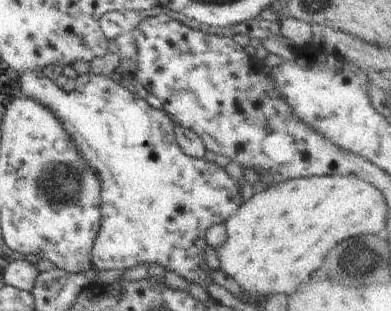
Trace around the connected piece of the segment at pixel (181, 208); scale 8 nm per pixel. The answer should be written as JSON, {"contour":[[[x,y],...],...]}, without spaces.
{"contour":[[[32,70],[18,76],[20,97],[33,99],[47,107],[67,130],[85,163],[101,179],[100,229],[91,251],[94,270],[116,269],[125,271],[138,265],[160,265],[165,271],[174,271],[188,283],[196,283],[206,290],[210,268],[204,259],[206,231],[223,224],[241,206],[241,192],[236,180],[228,177],[224,168],[216,163],[194,159],[186,155],[175,138],[175,123],[163,110],[153,108],[136,94],[110,77],[80,74],[76,88],[67,92],[58,87],[42,70]]]}

